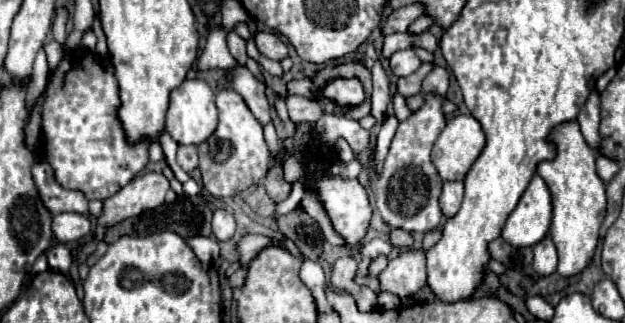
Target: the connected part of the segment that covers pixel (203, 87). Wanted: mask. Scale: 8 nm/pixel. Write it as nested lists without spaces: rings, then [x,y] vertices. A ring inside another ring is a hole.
[[[184,80],[170,94],[170,108],[166,112],[166,130],[178,144],[202,144],[218,126],[218,110],[214,104],[214,92],[210,86],[200,80]]]

